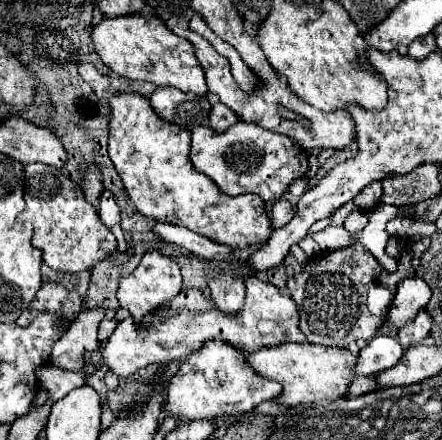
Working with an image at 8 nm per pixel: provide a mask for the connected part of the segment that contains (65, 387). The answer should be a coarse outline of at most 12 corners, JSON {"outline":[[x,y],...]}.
{"outline":[[53,364],[37,368],[37,380],[51,390],[51,404],[85,384],[85,374]]}

